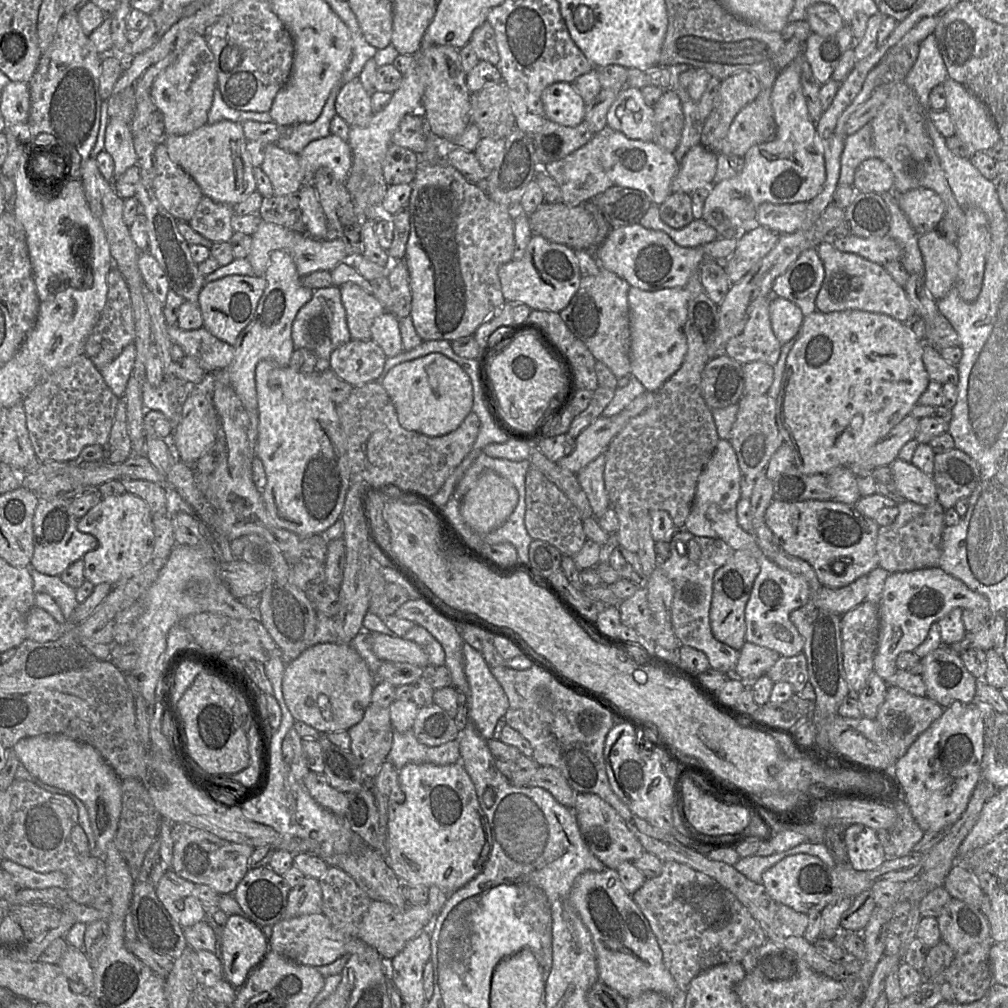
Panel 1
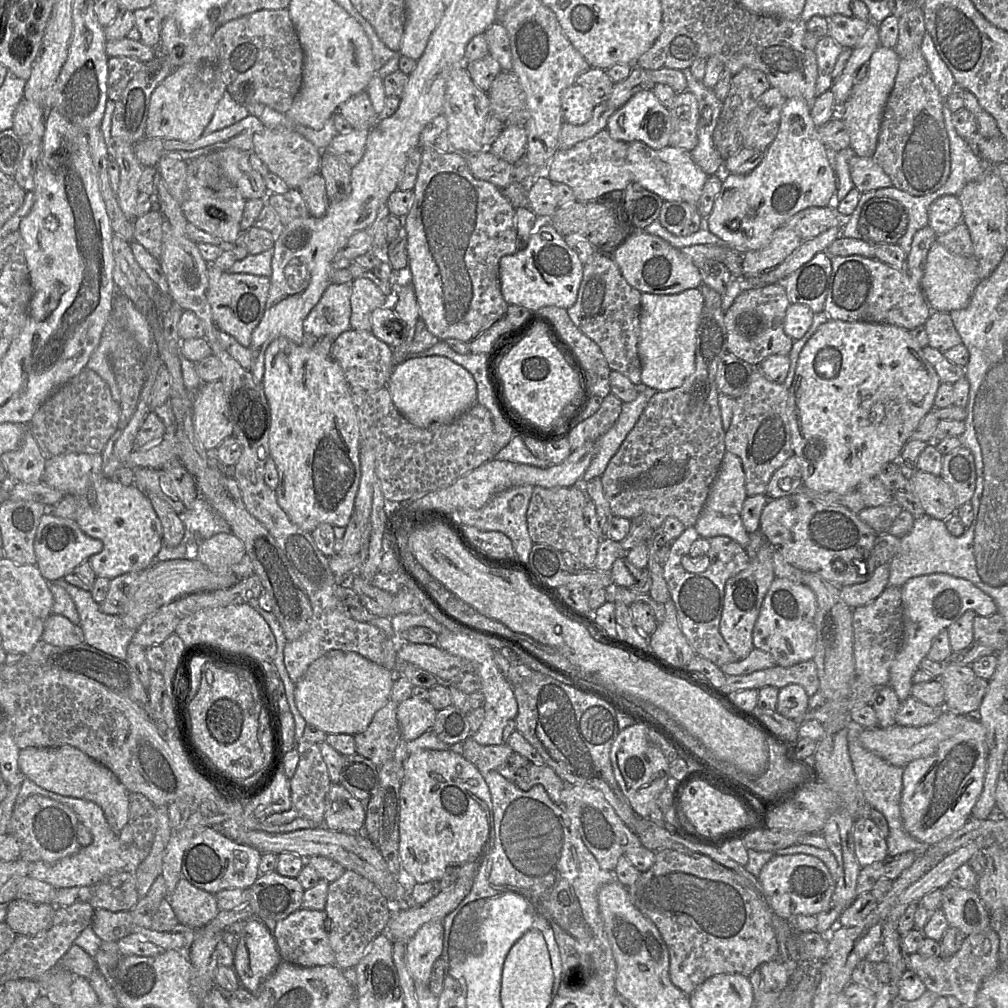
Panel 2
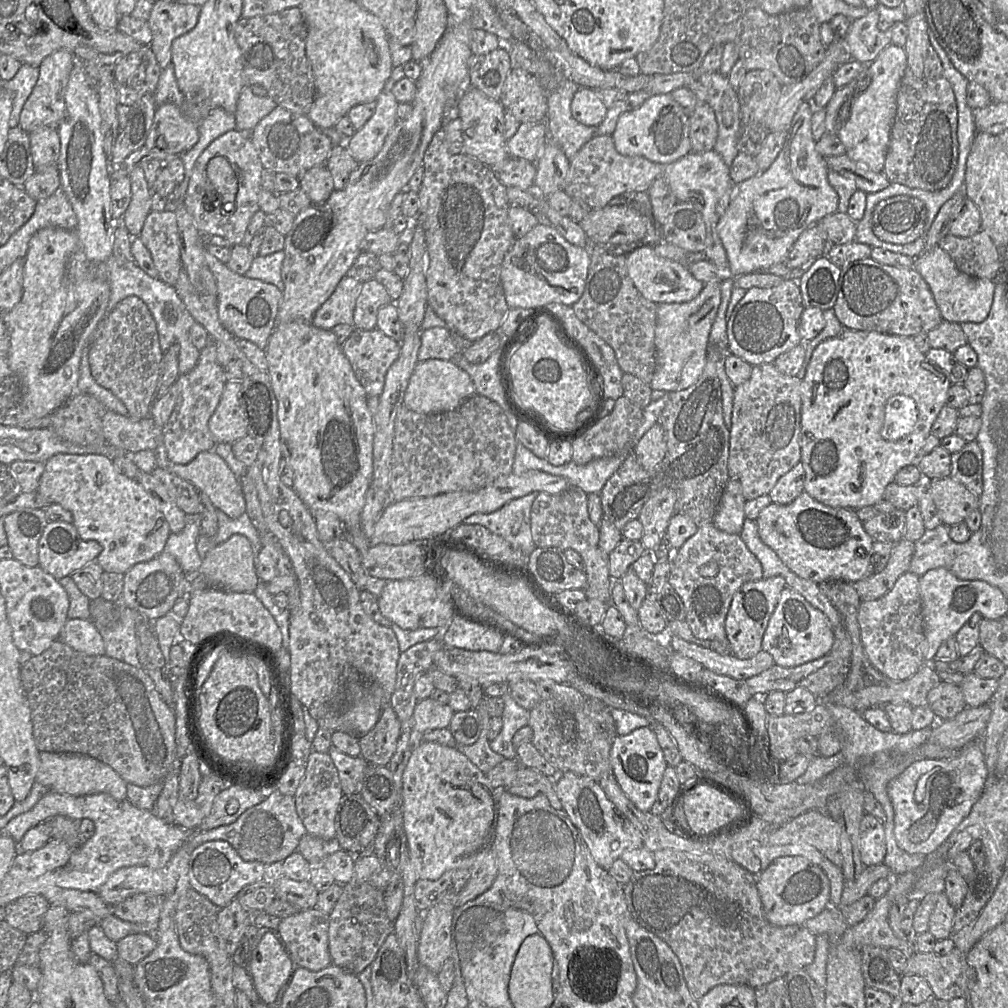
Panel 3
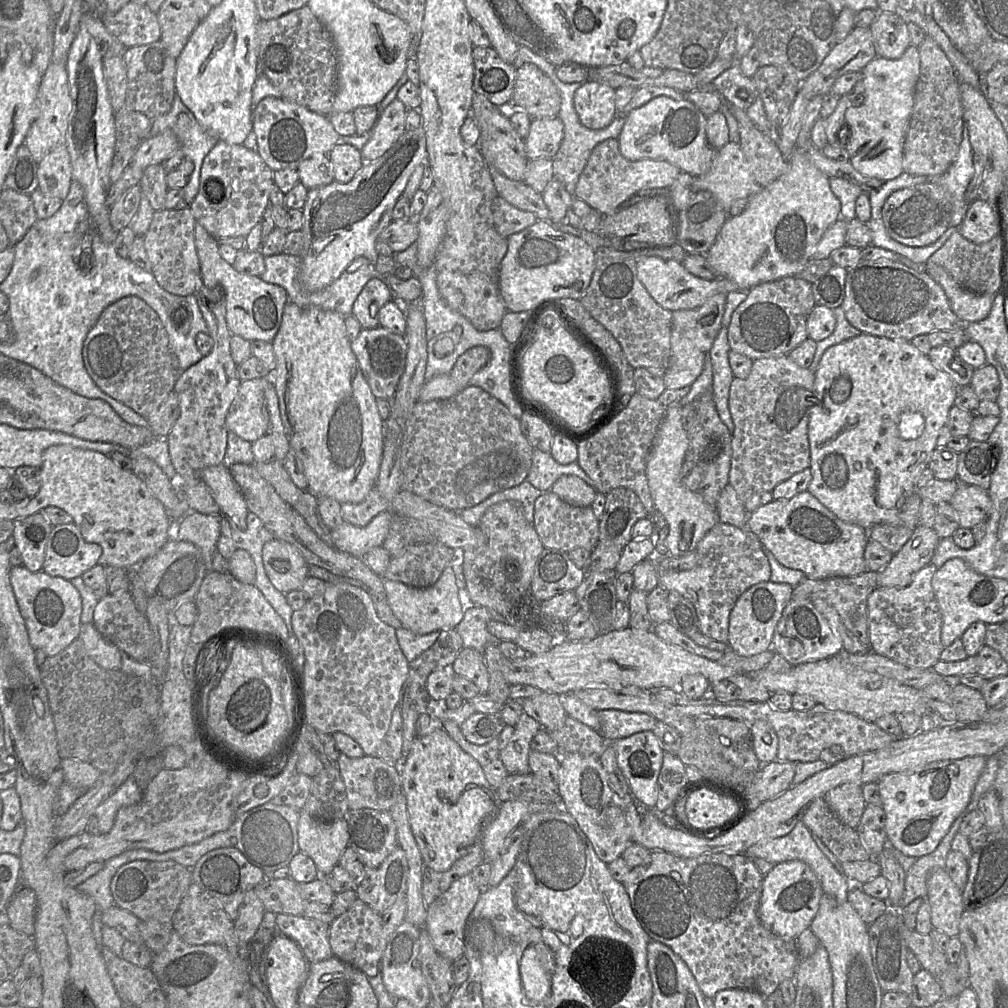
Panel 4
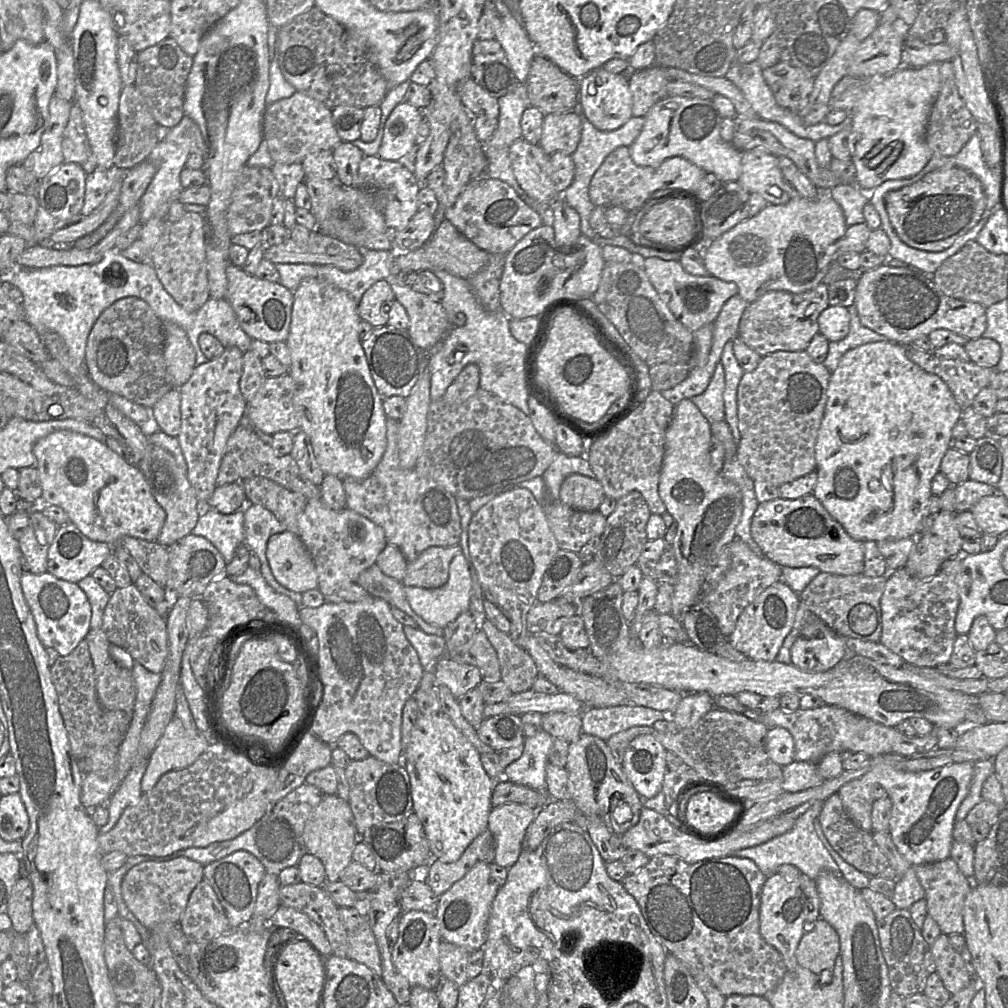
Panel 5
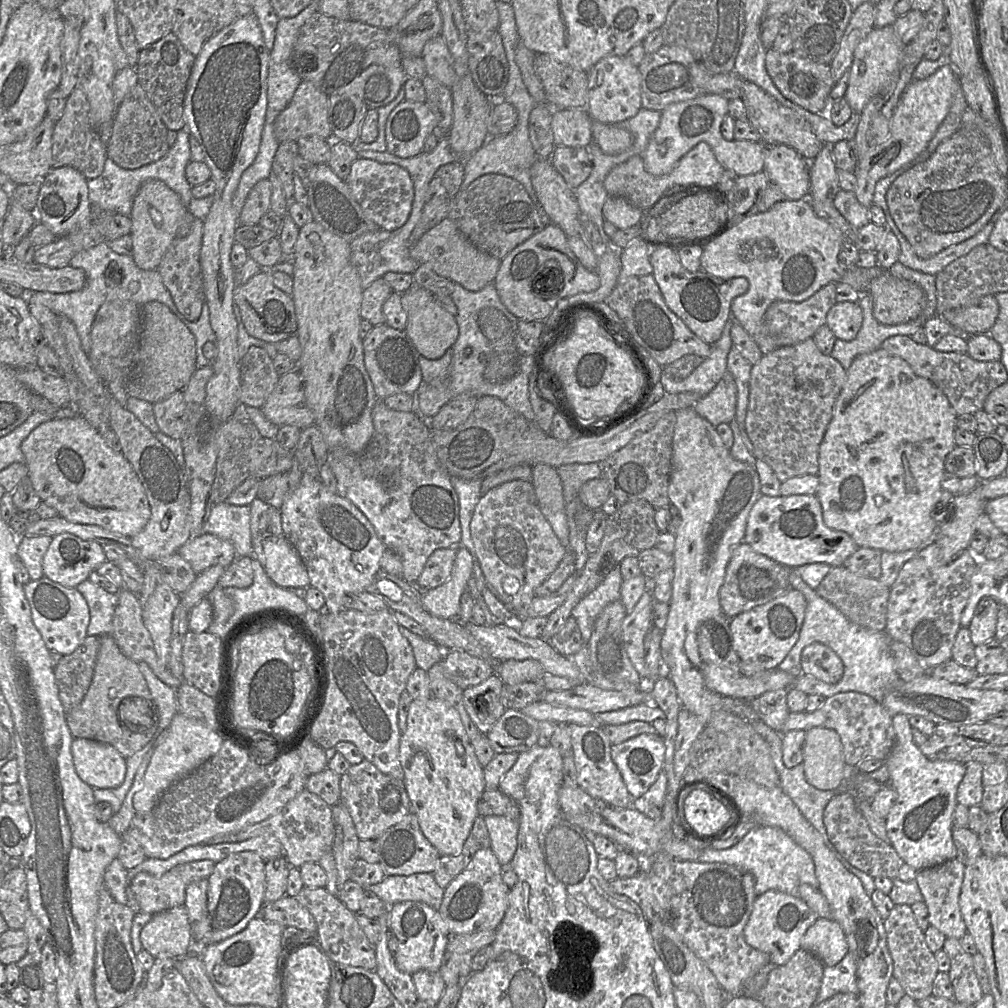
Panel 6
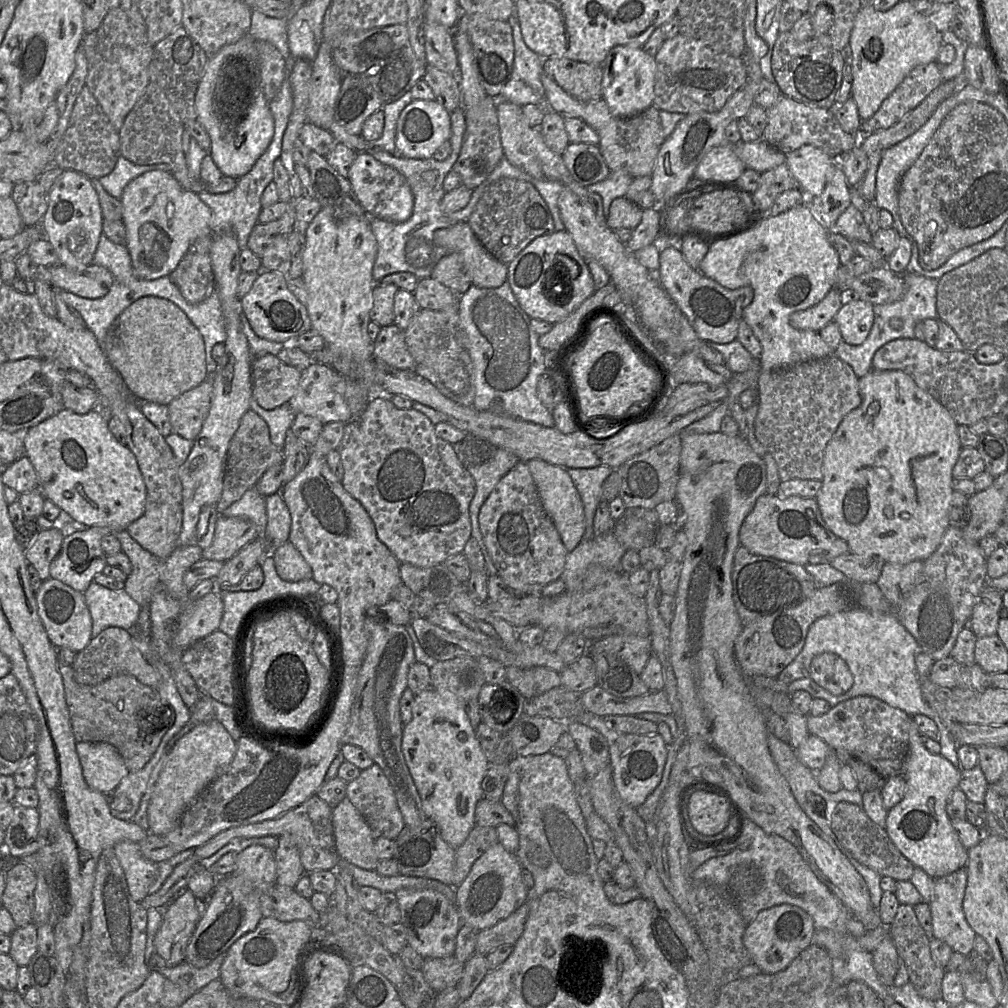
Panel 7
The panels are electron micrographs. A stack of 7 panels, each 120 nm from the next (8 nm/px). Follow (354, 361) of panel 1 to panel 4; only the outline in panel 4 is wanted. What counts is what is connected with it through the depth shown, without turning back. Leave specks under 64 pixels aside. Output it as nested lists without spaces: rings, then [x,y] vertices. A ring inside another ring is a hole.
[[[381,326],[362,329],[358,337],[351,341],[351,349],[373,396],[392,400],[405,369],[407,344],[404,336],[395,334]]]

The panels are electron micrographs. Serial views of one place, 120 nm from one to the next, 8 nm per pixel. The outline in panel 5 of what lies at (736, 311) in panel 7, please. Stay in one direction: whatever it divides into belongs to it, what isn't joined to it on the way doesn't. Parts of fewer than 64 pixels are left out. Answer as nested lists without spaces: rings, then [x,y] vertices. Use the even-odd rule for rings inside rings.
[[[647,257],[644,260],[644,270],[673,315],[692,332],[713,323],[723,304],[738,293],[738,286],[734,282],[723,281],[712,275],[692,275],[683,269],[679,261]]]

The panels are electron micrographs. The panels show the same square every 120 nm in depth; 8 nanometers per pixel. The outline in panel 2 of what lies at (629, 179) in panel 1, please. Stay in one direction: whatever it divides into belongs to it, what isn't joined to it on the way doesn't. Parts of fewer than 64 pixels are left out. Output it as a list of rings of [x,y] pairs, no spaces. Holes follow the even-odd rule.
[[[641,141],[628,143],[627,161],[637,182],[664,201],[685,201],[697,205],[709,175],[692,159],[690,151],[671,146],[655,150]]]

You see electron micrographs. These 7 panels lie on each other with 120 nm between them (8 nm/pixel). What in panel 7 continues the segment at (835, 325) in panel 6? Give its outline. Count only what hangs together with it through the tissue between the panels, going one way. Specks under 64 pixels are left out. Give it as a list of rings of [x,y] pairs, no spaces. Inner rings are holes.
[[[865,300],[843,304],[835,316],[842,338],[850,345],[862,344],[874,322],[873,304]]]

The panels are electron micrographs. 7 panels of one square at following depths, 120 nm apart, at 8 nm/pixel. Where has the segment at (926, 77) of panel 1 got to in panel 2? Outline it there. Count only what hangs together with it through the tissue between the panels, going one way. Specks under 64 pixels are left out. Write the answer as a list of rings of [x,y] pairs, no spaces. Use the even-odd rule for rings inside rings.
[[[926,32],[920,47],[923,57],[926,60],[932,79],[943,100],[947,98],[954,86],[955,79],[937,52],[932,37]]]

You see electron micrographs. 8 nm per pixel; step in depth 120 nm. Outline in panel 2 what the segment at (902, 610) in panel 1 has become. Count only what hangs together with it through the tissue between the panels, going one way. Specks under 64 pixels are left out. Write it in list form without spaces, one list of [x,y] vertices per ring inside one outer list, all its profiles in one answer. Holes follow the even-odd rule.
[[[932,573],[913,577],[901,587],[903,604],[903,639],[891,667],[889,686],[900,701],[911,696],[912,678],[922,659],[926,658],[933,639],[942,630],[946,630],[966,611],[973,610],[980,616],[996,613],[994,600],[970,581],[944,573]]]

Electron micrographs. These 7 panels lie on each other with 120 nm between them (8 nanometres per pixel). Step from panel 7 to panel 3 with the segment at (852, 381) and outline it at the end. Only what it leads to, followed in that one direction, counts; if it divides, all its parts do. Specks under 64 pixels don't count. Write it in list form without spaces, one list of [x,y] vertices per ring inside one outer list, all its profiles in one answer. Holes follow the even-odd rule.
[[[767,363],[753,366],[750,379],[735,387],[728,470],[729,478],[741,483],[746,501],[769,495],[779,478],[801,461],[801,383],[797,376],[784,375],[773,363]]]

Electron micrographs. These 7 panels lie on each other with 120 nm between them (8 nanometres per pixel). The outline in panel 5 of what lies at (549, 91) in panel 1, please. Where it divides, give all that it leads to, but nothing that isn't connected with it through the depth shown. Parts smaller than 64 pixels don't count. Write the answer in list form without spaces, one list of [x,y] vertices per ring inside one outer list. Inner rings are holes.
[[[599,67],[576,79],[579,79],[578,110],[597,129],[603,131],[615,130],[633,116],[633,99],[627,74],[612,73],[603,67]]]

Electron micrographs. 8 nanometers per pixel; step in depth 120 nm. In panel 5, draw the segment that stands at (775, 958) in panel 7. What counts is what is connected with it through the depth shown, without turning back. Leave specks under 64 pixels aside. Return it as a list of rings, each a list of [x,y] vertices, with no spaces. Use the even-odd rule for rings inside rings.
[[[778,873],[766,877],[760,897],[759,930],[763,940],[781,954],[785,973],[793,972],[798,966],[795,958],[796,947],[806,929],[819,916],[820,899],[815,880],[803,873],[793,881],[788,881]]]

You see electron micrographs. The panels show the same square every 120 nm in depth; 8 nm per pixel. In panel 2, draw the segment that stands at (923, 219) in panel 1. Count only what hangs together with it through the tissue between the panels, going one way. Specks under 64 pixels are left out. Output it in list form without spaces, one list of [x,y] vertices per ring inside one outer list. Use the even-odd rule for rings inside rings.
[[[944,195],[930,205],[928,225],[937,235],[951,231],[961,222],[963,213],[957,196]]]

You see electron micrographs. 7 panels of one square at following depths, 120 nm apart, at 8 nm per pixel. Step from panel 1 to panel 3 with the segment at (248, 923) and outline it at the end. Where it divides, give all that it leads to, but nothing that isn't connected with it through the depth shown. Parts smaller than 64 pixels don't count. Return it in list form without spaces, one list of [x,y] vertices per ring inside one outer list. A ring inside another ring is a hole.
[[[259,929],[247,970],[260,1000],[274,1006],[294,969],[300,966],[291,960],[277,930]]]

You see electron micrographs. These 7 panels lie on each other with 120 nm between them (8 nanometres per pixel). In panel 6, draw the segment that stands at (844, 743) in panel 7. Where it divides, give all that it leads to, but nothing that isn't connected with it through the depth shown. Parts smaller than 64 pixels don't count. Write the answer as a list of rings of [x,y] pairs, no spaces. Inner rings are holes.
[[[854,691],[841,692],[825,700],[824,705],[813,712],[789,713],[782,728],[783,733],[791,730],[807,731],[815,727],[832,729],[841,739],[846,764],[856,766],[868,758],[885,761],[894,746],[895,731],[892,716],[881,703]]]

